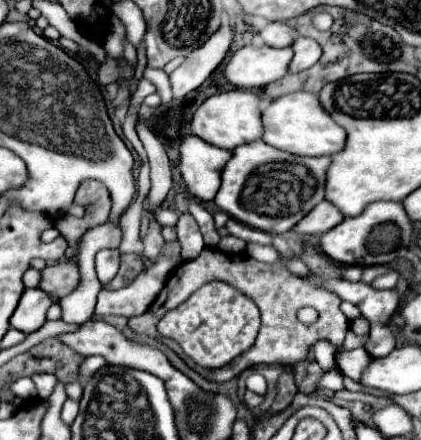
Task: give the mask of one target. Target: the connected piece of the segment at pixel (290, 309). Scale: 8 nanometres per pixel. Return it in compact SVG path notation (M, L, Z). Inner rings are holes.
M203 248L203 252L195 258L195 260L187 260L185 264L181 262L179 268L175 268L165 284L165 288L159 292L159 296L155 298L155 302L149 306L149 310L137 318L129 320L129 326L135 332L141 334L149 334L149 336L159 336L157 332L157 322L167 314L168 311L177 308L181 302L184 302L195 292L199 290L203 284L209 284L213 280L225 282L233 288L237 288L239 292L243 292L245 296L249 296L261 310L261 330L259 336L255 340L255 344L243 352L239 358L235 358L235 362L221 366L221 368L203 368L197 366L193 360L187 362L193 370L197 370L201 376L215 380L215 382L227 382L233 376L239 376L243 370L251 368L253 364L277 364L283 366L285 372L279 376L277 382L277 396L267 413L279 413L285 410L293 396L297 394L297 384L295 384L295 376L289 368L297 366L299 362L307 360L307 354L313 350L313 346L319 340L327 340L331 342L337 352L335 352L335 362L337 368L349 376L351 380L359 380L361 372L365 370L365 366L373 360L365 350L343 350L343 340L345 334L349 330L349 318L339 310L341 298L329 290L321 290L315 288L311 284L307 284L303 278L291 274L283 264L265 264L265 262L257 262L251 256L237 256L235 254L225 254L217 248ZM303 306L313 306L319 312L319 320L311 326L305 326L297 320L297 310Z

